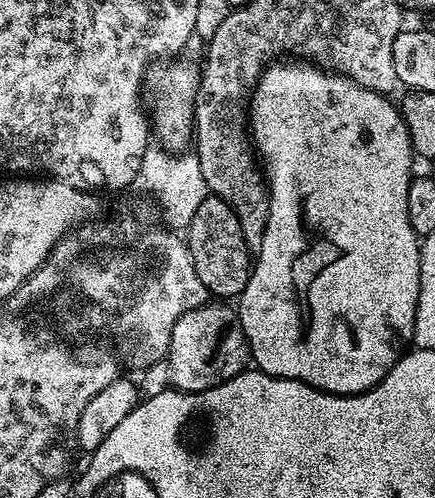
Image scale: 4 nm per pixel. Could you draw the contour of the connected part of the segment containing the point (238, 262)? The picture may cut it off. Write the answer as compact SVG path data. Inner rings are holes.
M208 197L201 202L192 223L185 230L185 242L191 250L197 277L201 277L201 281L212 296L242 295L247 278L251 276L253 261L241 237L241 225L237 225L237 217L224 199Z

